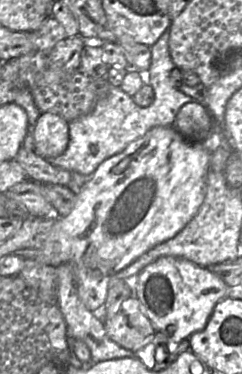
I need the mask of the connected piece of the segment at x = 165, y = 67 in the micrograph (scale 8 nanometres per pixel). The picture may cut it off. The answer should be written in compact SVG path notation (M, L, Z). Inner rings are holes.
M169 29L151 46L151 64L146 72L146 82L152 87L154 101L148 107L139 107L133 98L120 87L108 82L100 85L100 98L86 115L69 123L69 143L66 151L52 159L45 159L51 165L91 177L108 158L121 153L131 142L143 137L156 126L173 126L176 114L186 103L195 100L172 86L170 72L175 67L169 52Z

